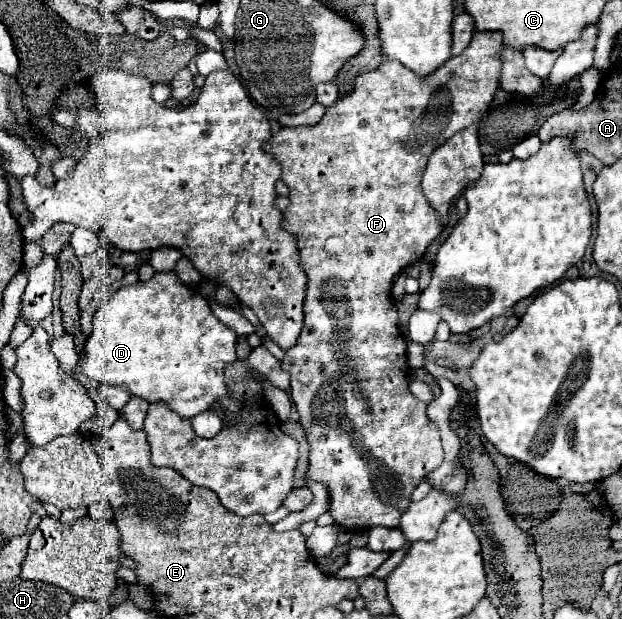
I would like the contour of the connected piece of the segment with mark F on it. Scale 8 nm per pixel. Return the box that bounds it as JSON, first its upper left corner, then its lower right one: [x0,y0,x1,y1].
[268,30,504,528]

